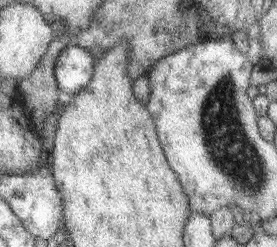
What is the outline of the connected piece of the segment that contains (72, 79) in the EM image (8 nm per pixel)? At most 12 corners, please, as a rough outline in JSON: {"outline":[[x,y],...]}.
{"outline":[[73,45],[57,56],[60,91],[76,94],[93,77],[93,53]]}

